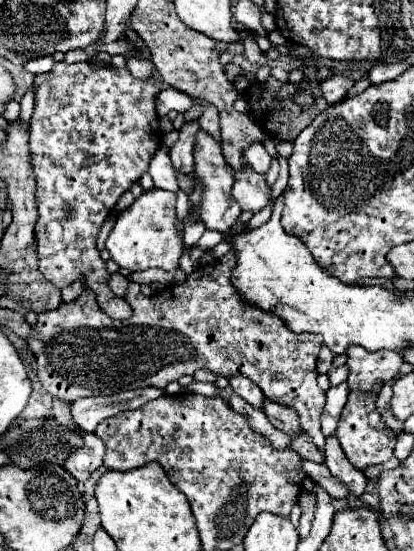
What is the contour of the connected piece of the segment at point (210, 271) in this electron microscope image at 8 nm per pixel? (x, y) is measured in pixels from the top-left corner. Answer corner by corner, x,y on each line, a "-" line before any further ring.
229,251
225,257
215,263
199,265
187,279
169,289
157,291
151,297
145,297
139,289
139,283
129,283
125,301
131,305
133,315
125,321
109,319
97,307
93,293
83,291
73,303
59,305
53,311
37,315
37,323
31,327
31,335
25,339
27,347
33,351
37,361
41,361
41,385
57,399
77,401
81,397
113,395
137,387
161,387
177,381
183,375
193,375
197,369
209,369
215,375
245,375
259,385
263,395
281,405
293,407
299,415
301,429
311,435
319,451
325,447
325,435
321,433
321,411
325,403
325,393
317,385
317,357
323,345
321,335
293,335
271,313
257,311
247,303
241,303
235,287
231,287
231,271
237,263
237,257

